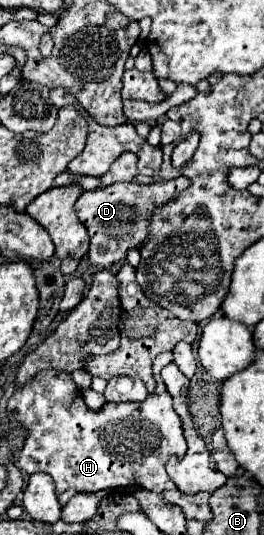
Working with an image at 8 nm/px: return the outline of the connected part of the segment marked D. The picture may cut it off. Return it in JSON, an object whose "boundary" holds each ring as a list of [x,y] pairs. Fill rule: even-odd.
{"boundary":[[[178,177],[174,181],[160,181],[152,185],[142,183],[114,183],[104,189],[84,191],[82,197],[76,201],[76,213],[78,219],[86,225],[90,235],[90,263],[108,269],[122,261],[130,249],[142,247],[142,241],[146,239],[146,231],[150,229],[150,215],[152,211],[170,201],[178,191],[188,187],[186,177]]]}

